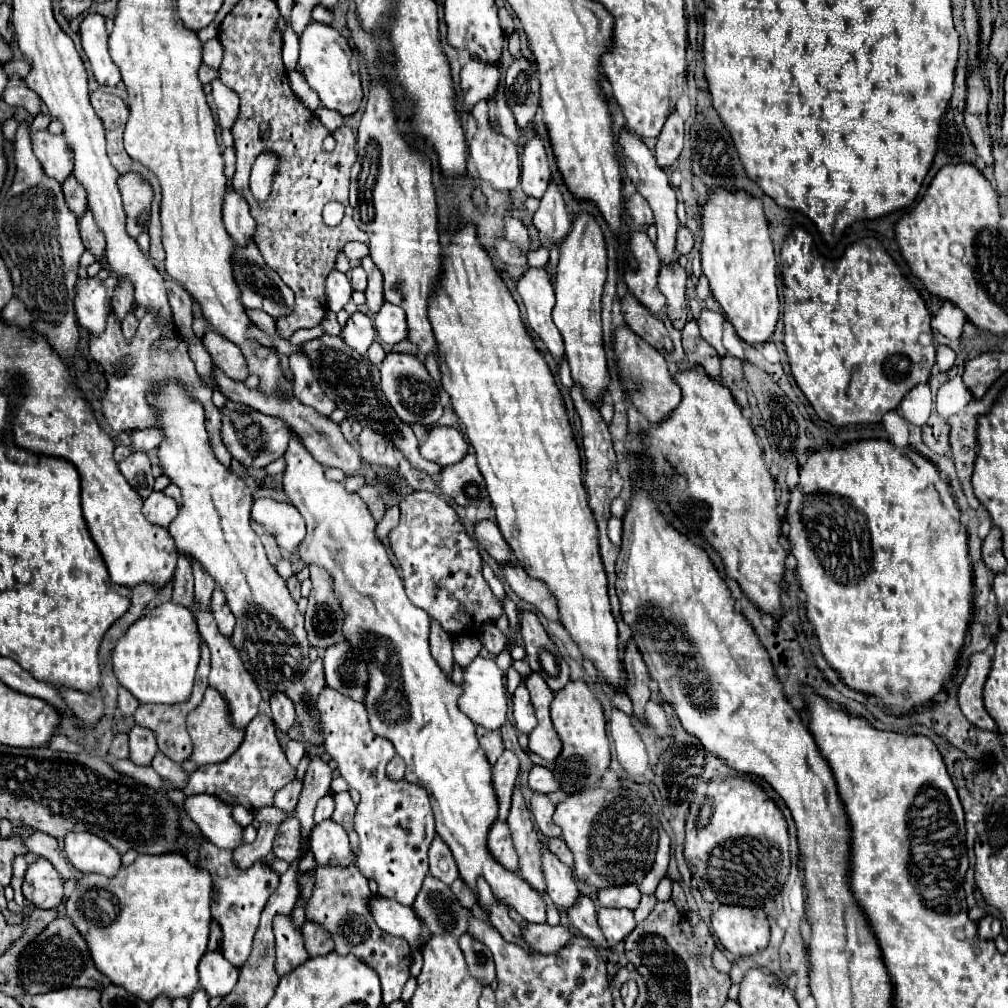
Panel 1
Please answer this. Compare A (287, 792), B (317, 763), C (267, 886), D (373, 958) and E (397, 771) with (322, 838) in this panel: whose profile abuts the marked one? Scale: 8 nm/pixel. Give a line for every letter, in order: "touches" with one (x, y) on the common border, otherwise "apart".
A: apart
B: touches (310, 832)
C: apart
D: touches (336, 865)
E: apart

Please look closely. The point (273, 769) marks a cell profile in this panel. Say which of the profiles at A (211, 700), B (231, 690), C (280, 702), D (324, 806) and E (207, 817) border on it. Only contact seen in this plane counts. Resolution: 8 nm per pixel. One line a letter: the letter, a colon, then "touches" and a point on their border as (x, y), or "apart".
A: touches (230, 755)
B: touches (251, 720)
C: touches (272, 721)
D: apart
E: touches (212, 796)

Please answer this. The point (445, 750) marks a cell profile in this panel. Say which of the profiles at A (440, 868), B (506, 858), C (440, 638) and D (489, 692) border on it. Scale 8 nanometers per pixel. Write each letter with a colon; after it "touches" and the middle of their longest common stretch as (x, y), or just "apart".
A: touches (450, 852)
B: touches (492, 853)
C: touches (431, 654)
D: touches (461, 710)

